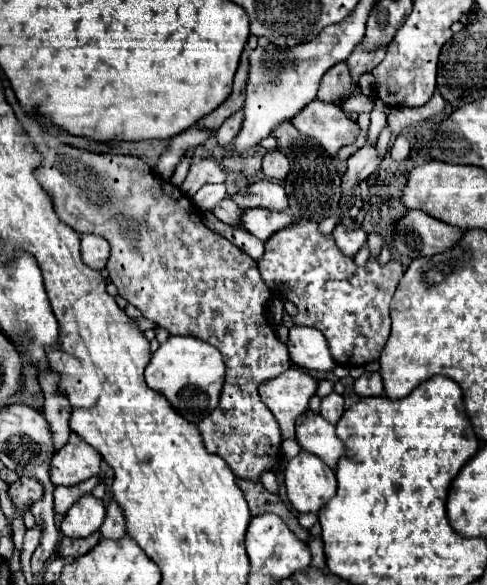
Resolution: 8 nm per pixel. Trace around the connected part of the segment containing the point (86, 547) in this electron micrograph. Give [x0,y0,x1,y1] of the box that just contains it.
[59,532,101,558]

